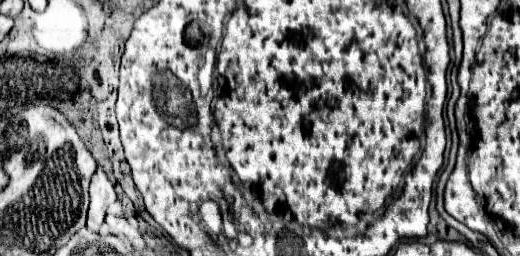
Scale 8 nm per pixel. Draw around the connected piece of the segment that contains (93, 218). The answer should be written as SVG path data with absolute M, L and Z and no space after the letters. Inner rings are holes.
M99 168L91 180L91 206L89 206L89 216L87 216L87 228L97 230L103 220L105 220L105 210L111 202L117 200L117 194L113 190L113 184L109 182L107 174L103 172L103 168Z

